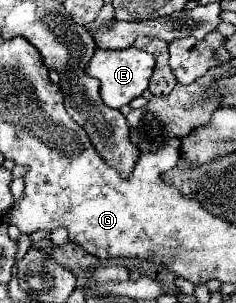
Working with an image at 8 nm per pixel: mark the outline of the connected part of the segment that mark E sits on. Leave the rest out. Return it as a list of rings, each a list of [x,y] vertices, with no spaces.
[[[130,46],[126,50],[96,50],[94,56],[90,58],[90,62],[86,64],[86,72],[92,78],[100,80],[102,100],[110,108],[122,108],[132,98],[138,98],[148,88],[152,70],[154,70],[154,56],[144,50],[138,50],[134,46]]]

